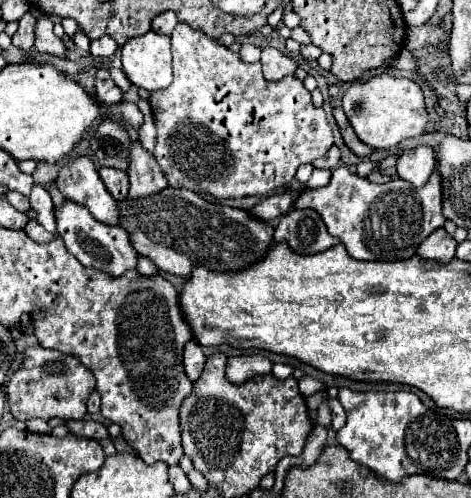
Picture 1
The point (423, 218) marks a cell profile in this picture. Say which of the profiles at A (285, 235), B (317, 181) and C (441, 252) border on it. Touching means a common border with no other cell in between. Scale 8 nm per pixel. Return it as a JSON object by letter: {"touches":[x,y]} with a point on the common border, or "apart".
{"A":{"touches":[322,221]},"B":{"touches":[322,186]},"C":{"touches":[426,237]}}

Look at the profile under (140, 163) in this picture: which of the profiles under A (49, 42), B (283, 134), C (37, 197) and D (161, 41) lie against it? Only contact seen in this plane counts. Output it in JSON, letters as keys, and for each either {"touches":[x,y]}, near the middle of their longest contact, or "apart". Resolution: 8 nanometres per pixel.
{"A":"apart","B":{"touches":[161,169]},"C":"apart","D":"apart"}

